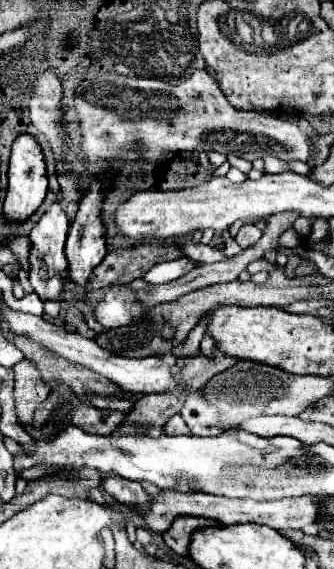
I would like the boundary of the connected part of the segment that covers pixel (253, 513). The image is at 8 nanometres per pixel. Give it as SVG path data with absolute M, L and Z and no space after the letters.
M159 492L153 502L153 514L145 518L147 526L155 532L165 532L173 524L177 516L205 516L219 520L225 526L231 524L267 524L277 530L285 528L303 528L317 520L317 502L315 498L283 498L275 502L255 502L255 500L229 500L223 496L209 496L209 494L181 494L181 492Z

